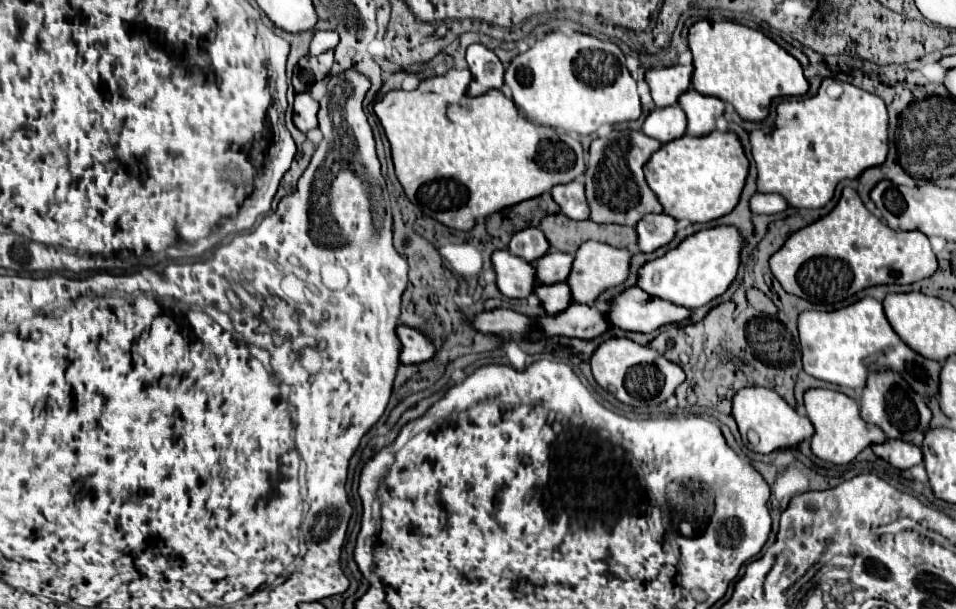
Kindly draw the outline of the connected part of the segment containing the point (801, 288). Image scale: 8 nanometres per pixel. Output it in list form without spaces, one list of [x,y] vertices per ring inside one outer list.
[[[851,187],[843,189],[841,201],[827,217],[793,233],[787,243],[771,257],[769,263],[771,273],[787,293],[825,307],[853,297],[855,293],[873,285],[909,285],[919,279],[927,279],[939,267],[927,235],[919,231],[891,231],[881,219],[867,211],[861,197]]]

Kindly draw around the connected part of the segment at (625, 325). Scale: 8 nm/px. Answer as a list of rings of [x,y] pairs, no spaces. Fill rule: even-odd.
[[[639,287],[625,289],[619,297],[615,297],[613,307],[607,313],[613,327],[641,333],[651,333],[669,323],[681,323],[689,319],[689,315],[691,315],[689,309],[647,295]]]

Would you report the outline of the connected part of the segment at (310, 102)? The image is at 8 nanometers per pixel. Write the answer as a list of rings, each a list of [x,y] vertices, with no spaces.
[[[297,93],[295,95],[293,123],[299,131],[307,133],[309,129],[317,127],[317,111],[319,111],[319,103],[311,97],[311,93]]]

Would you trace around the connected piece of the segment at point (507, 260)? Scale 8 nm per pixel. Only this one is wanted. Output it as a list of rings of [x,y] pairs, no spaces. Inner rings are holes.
[[[509,251],[493,253],[497,287],[509,299],[525,299],[535,291],[535,267]]]

